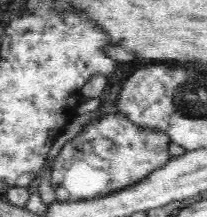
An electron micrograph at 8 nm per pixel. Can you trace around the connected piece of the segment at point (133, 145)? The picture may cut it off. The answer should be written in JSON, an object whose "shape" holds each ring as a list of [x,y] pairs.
{"shape":[[[122,113],[107,114],[99,121],[88,125],[73,139],[66,142],[54,160],[51,185],[55,190],[55,197],[59,201],[83,201],[103,197],[104,195],[122,190],[127,186],[149,177],[155,169],[163,167],[171,159],[167,152],[167,145],[172,141],[162,131],[141,129],[129,121]]]}

